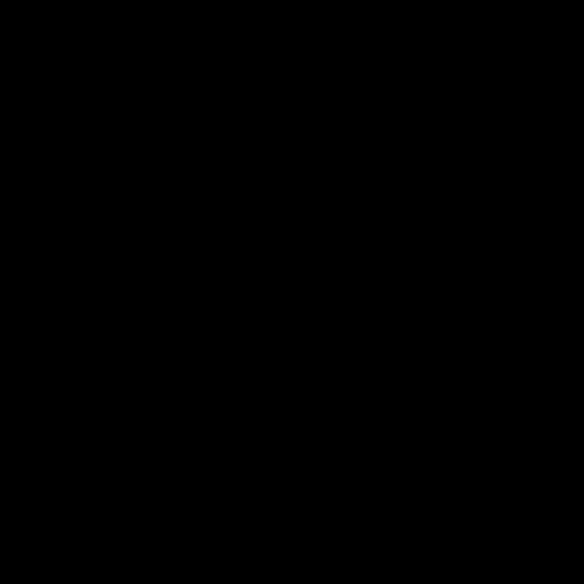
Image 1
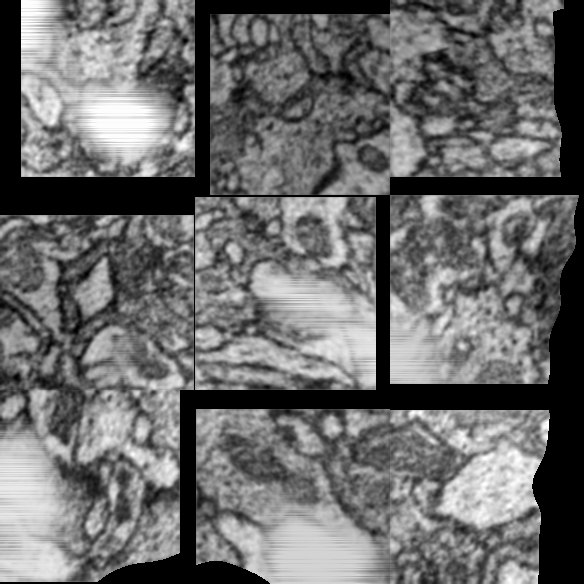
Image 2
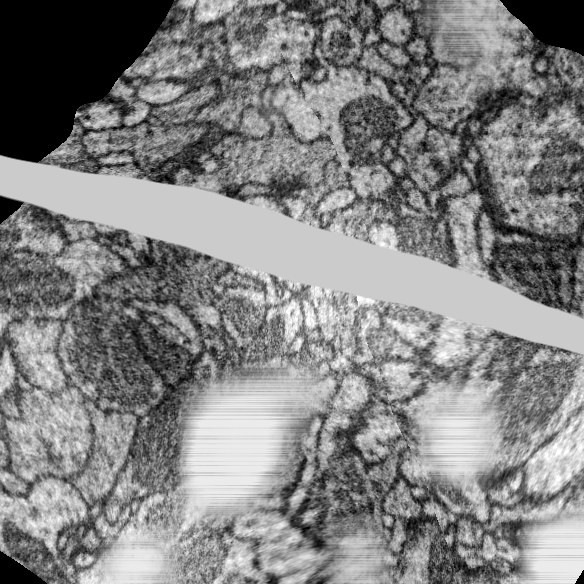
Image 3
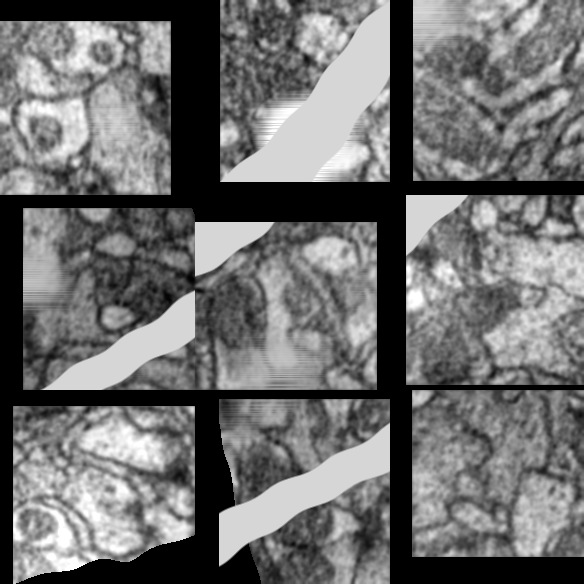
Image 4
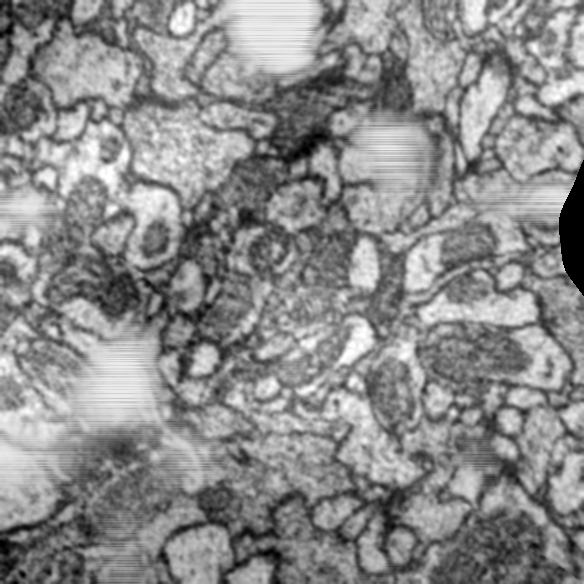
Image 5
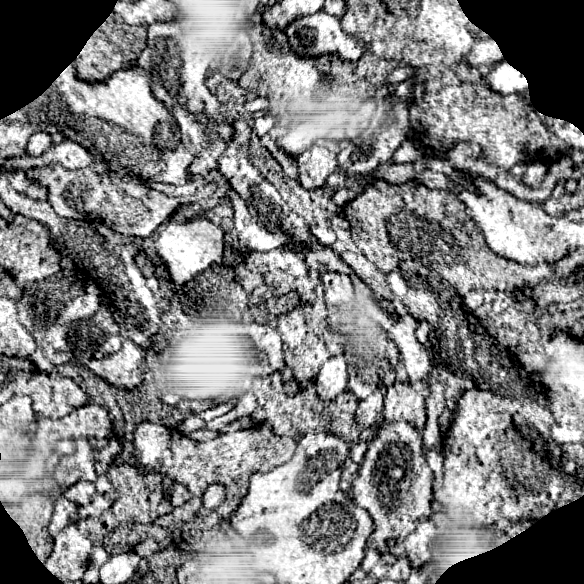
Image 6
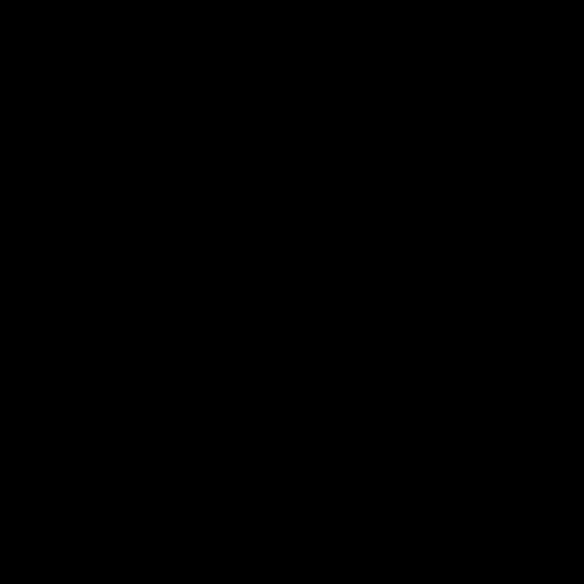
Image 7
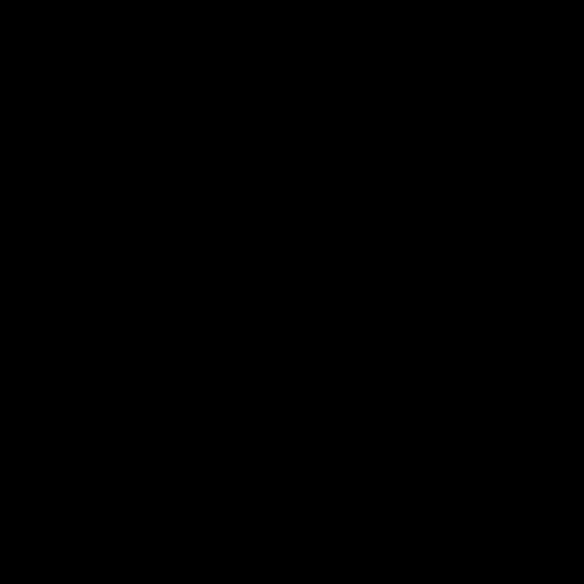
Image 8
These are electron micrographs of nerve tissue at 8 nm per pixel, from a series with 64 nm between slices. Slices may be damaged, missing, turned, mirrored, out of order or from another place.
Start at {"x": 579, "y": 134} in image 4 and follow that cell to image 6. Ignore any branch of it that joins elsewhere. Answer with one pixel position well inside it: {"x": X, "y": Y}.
{"x": 402, "y": 399}

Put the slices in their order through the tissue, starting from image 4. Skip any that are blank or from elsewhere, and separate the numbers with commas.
4, 5, 2, 6, 3

